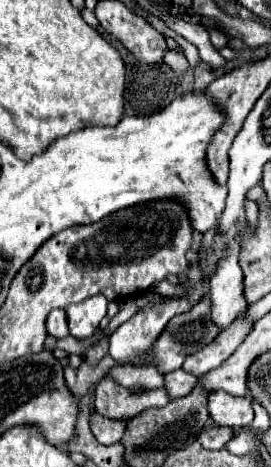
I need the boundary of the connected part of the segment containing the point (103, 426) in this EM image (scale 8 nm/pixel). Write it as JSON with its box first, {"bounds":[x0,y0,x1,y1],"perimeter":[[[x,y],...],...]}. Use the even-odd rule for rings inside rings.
{"bounds":[91,413,125,445],"perimeter":[[[99,413],[91,415],[91,431],[95,439],[103,445],[111,445],[115,441],[121,441],[125,433],[125,423],[123,421],[101,421]]]}

